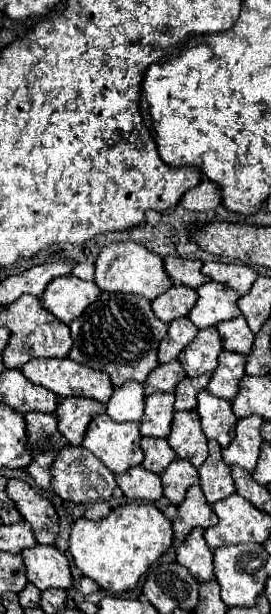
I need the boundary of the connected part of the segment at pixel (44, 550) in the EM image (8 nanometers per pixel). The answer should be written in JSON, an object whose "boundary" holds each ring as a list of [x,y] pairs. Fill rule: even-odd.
{"boundary":[[[37,545],[21,553],[27,569],[27,579],[41,591],[45,589],[69,589],[73,575],[69,561],[55,545]]]}

